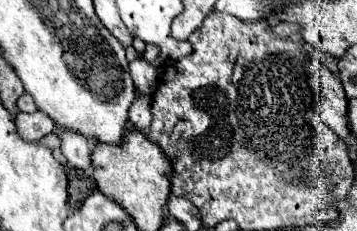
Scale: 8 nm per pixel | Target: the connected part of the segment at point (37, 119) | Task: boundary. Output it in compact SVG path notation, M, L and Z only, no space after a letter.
M18 112L16 114L16 130L20 138L26 142L38 142L42 136L52 132L52 126L54 122L42 112L34 112L34 114Z

